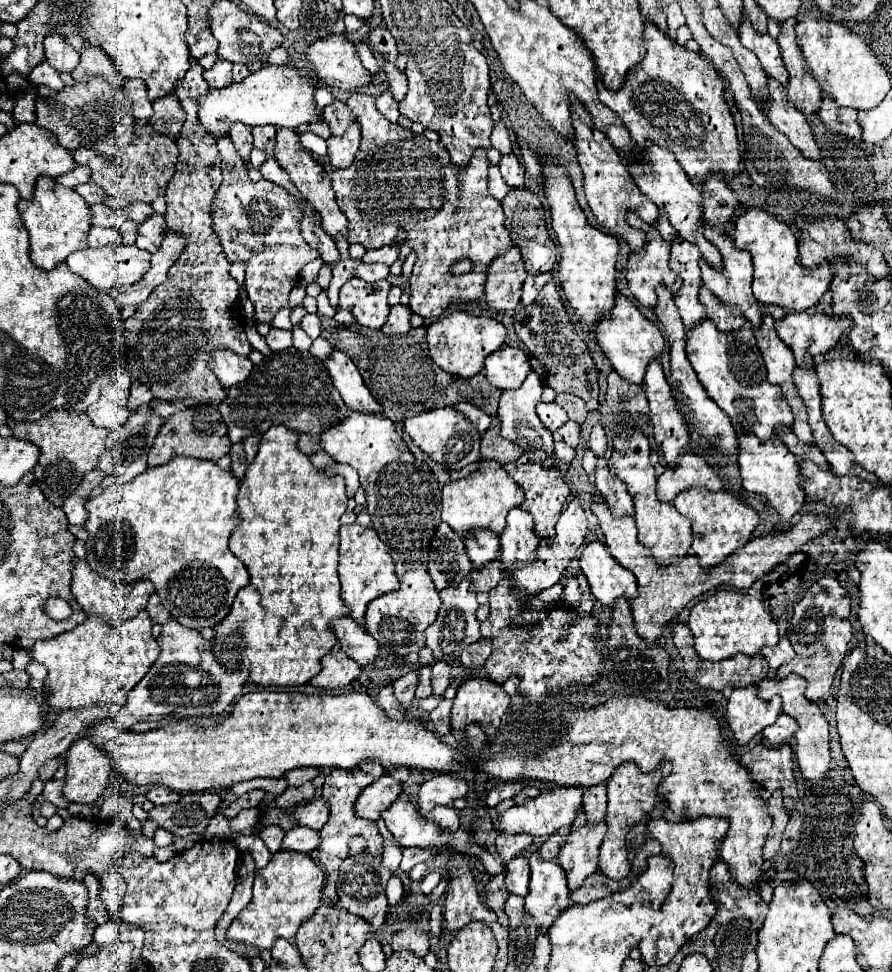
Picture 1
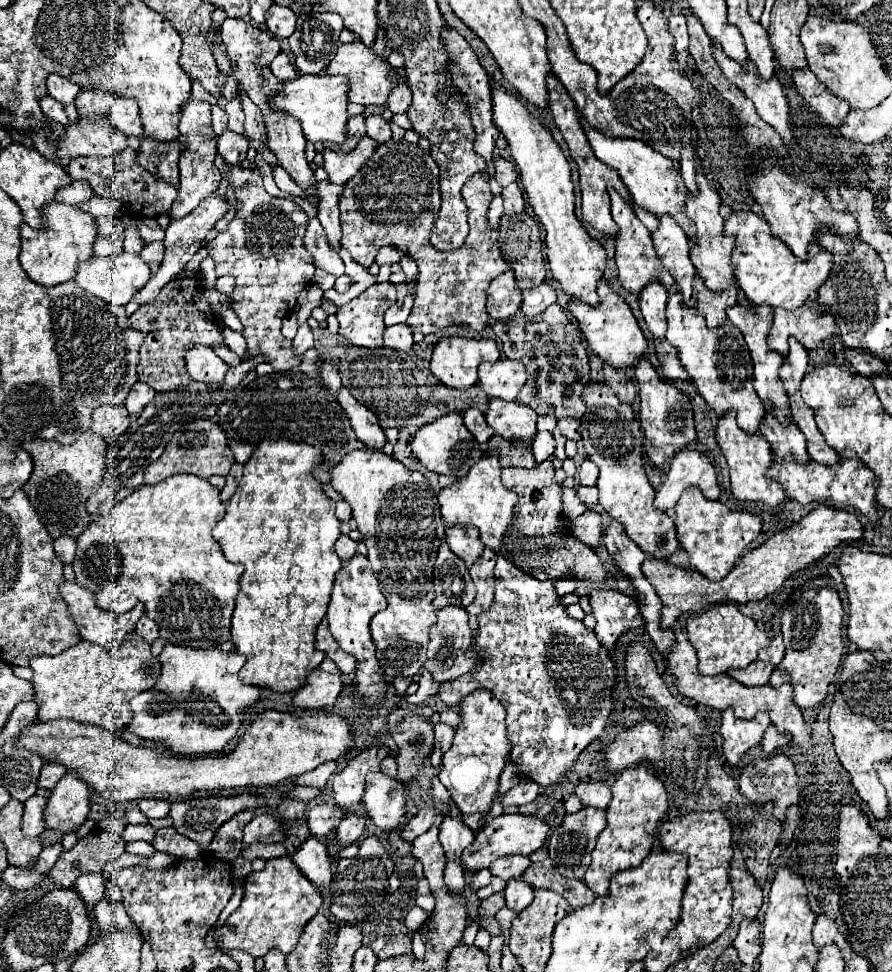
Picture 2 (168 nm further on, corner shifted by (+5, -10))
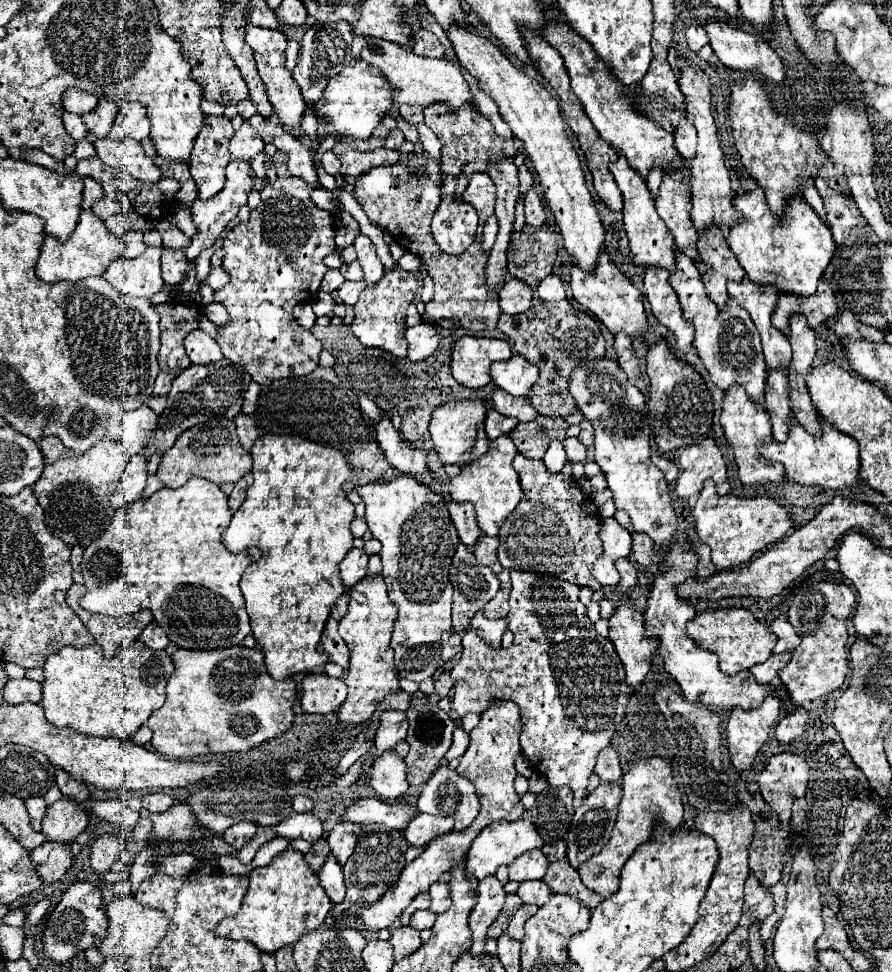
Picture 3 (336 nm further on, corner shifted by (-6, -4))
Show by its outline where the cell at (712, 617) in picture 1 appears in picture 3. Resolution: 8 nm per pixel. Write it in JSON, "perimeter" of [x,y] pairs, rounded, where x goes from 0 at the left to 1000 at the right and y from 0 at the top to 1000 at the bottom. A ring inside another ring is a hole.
{"perimeter":[[[808,626],[786,630],[770,640],[770,650],[786,667],[806,675],[806,687],[813,693],[826,693],[851,681],[858,681],[869,665],[869,652],[849,640],[837,626]]]}

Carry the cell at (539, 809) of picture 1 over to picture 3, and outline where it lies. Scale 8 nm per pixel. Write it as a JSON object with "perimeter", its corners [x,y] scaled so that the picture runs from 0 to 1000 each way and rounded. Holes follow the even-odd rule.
{"perimeter":[[[582,842],[575,846],[555,846],[548,848],[530,866],[528,872],[524,877],[524,899],[533,901],[535,905],[541,905],[544,901],[550,901],[557,897],[557,893],[562,889],[573,889],[580,881],[593,877],[593,874],[604,874],[609,872],[609,864],[600,852],[600,848],[595,848],[595,842]]]}

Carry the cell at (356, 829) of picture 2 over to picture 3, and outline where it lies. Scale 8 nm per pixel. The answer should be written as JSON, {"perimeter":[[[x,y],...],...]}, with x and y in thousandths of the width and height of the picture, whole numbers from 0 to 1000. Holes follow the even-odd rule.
{"perimeter":[[[380,846],[371,858],[367,860],[367,866],[371,870],[371,877],[378,881],[380,889],[387,889],[389,883],[396,879],[396,872],[400,868],[400,860],[407,856],[405,848],[393,848],[393,846]]]}

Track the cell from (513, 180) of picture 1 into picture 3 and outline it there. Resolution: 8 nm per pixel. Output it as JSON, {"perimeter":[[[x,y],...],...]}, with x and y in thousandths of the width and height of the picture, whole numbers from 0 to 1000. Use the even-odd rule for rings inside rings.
{"perimeter":[[[595,193],[595,195],[589,200],[589,226],[591,226],[591,230],[595,230],[595,233],[607,233],[607,230],[611,230],[611,226],[613,226],[611,214],[609,214],[609,206],[607,206],[607,202],[602,200],[600,193]]]}

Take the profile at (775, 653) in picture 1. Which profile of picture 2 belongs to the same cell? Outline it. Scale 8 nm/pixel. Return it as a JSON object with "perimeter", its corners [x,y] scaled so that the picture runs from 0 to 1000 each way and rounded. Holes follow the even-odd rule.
{"perimeter":[[[868,654],[868,656],[865,656],[865,663],[863,663],[861,667],[854,667],[852,673],[850,673],[850,677],[857,679],[857,681],[863,681],[863,683],[868,683],[868,685],[872,685],[874,679],[879,677],[877,656],[874,656],[874,654]]]}

